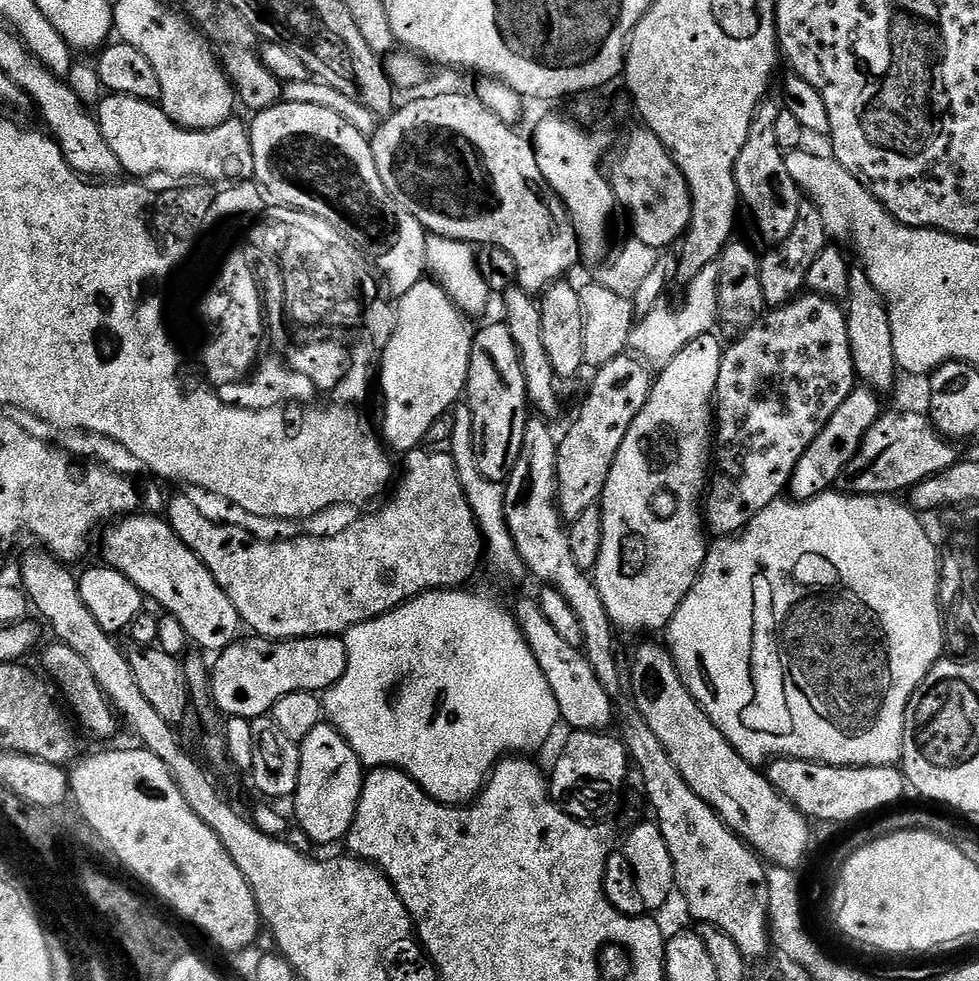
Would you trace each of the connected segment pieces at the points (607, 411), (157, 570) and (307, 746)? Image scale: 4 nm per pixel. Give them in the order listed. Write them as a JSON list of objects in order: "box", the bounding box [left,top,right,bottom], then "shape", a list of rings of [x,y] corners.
[{"box":[556,354,654,522],"shape":[[[632,354],[599,365],[595,372],[580,417],[569,426],[564,437],[559,437],[556,445],[556,499],[560,515],[568,522],[576,520],[590,506],[601,503],[618,446],[622,446],[626,430],[630,430],[642,406],[646,406],[654,379],[653,373]]]},{"box":[102,514,242,654],"shape":[[[129,514],[123,518],[117,519],[115,523],[111,526],[105,527],[103,529],[102,535],[104,535],[104,560],[103,563],[110,568],[116,568],[123,574],[126,578],[130,578],[130,582],[134,582],[134,586],[138,586],[138,590],[143,592],[145,597],[149,601],[157,600],[174,619],[180,623],[180,628],[197,644],[200,648],[209,648],[212,654],[219,654],[224,651],[224,649],[230,647],[231,644],[236,643],[238,637],[241,635],[240,628],[242,629],[242,621],[238,610],[234,606],[234,602],[230,602],[228,595],[221,590],[218,586],[218,582],[214,578],[214,574],[210,574],[210,570],[206,565],[200,561],[196,553],[192,552],[184,545],[183,542],[178,538],[178,534],[172,529],[172,525],[168,523],[167,519],[161,518],[160,520],[156,517],[156,514],[148,514],[152,516],[144,516],[145,514]]]},{"box":[290,722,366,845],"shape":[[[321,722],[318,726],[314,726],[314,730],[310,730],[310,734],[306,734],[306,738],[299,746],[298,786],[296,795],[290,800],[290,804],[296,807],[295,823],[309,836],[313,845],[336,844],[339,840],[341,843],[347,837],[350,826],[356,817],[356,807],[364,789],[366,769],[360,763],[358,754],[354,754],[350,742],[346,742],[346,738],[333,724]]]}]

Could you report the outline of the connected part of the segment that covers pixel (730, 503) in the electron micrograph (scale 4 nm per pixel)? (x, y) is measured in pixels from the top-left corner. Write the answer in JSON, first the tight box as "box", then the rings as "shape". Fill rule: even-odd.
{"box":[706,294,857,537],"shape":[[[800,294],[787,304],[765,311],[761,319],[723,349],[714,397],[714,471],[706,496],[709,533],[716,532],[712,534],[717,537],[739,533],[770,502],[781,499],[810,442],[818,438],[826,422],[834,418],[834,410],[857,387],[844,313],[845,309],[835,299]]]}

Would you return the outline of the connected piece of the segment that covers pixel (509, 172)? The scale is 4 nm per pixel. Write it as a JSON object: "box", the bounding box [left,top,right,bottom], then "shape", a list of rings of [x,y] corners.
{"box":[370,95,568,294],"shape":[[[439,95],[438,98],[429,98],[423,99],[421,101],[410,102],[408,105],[399,106],[377,127],[376,131],[372,133],[370,137],[370,143],[372,146],[372,153],[374,154],[374,166],[378,166],[378,178],[382,178],[382,186],[386,186],[386,190],[388,191],[388,199],[391,201],[393,205],[397,204],[398,207],[401,208],[402,211],[405,212],[406,215],[409,216],[412,220],[417,220],[418,223],[421,224],[422,227],[425,228],[425,233],[431,234],[433,236],[444,236],[448,240],[463,240],[465,244],[470,244],[473,246],[481,246],[480,244],[489,244],[492,248],[497,248],[500,252],[505,252],[506,255],[512,259],[512,268],[516,271],[516,280],[515,283],[519,285],[525,292],[529,294],[540,294],[543,293],[544,289],[548,287],[549,284],[559,281],[561,279],[560,276],[564,272],[564,267],[568,264],[568,256],[564,253],[564,240],[560,237],[560,224],[556,221],[556,216],[552,213],[552,208],[548,205],[548,196],[549,193],[546,191],[546,185],[544,183],[544,179],[542,178],[542,174],[538,170],[538,158],[536,157],[536,152],[532,149],[531,139],[527,135],[519,136],[516,133],[517,129],[513,127],[513,125],[507,124],[506,122],[502,122],[502,118],[498,118],[498,114],[494,114],[491,112],[489,108],[485,104],[481,102],[481,100],[476,95]]]}

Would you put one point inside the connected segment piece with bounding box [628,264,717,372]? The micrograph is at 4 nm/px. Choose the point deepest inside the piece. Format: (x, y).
(656, 338)

